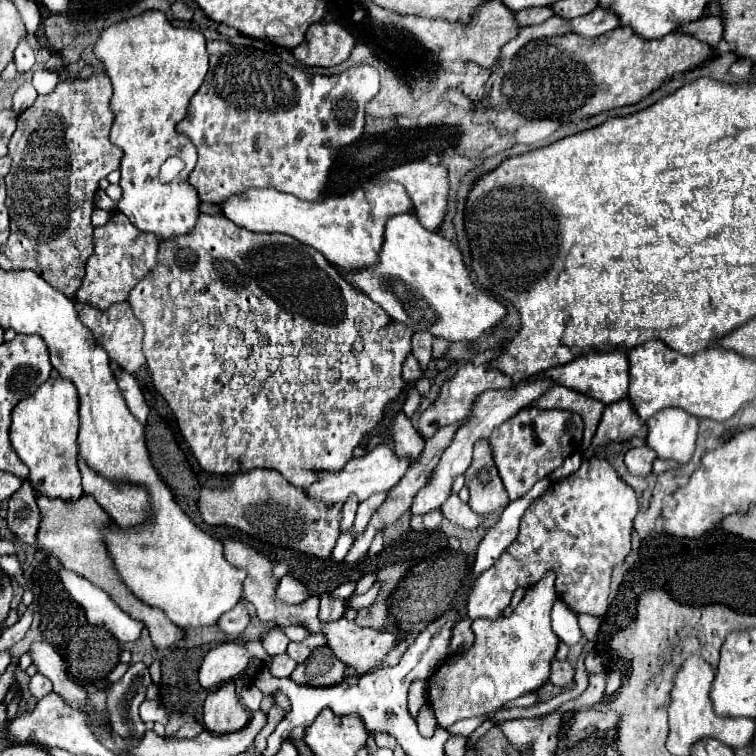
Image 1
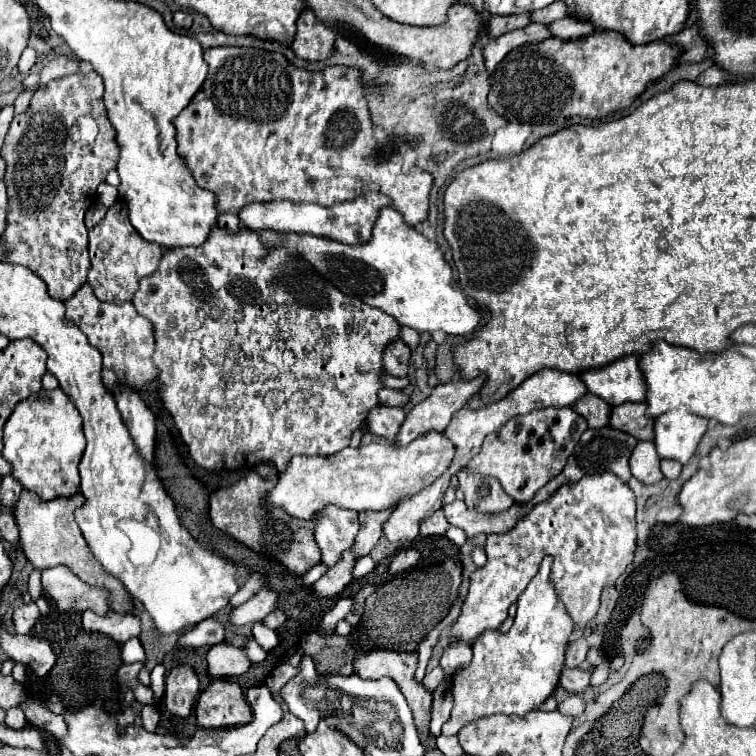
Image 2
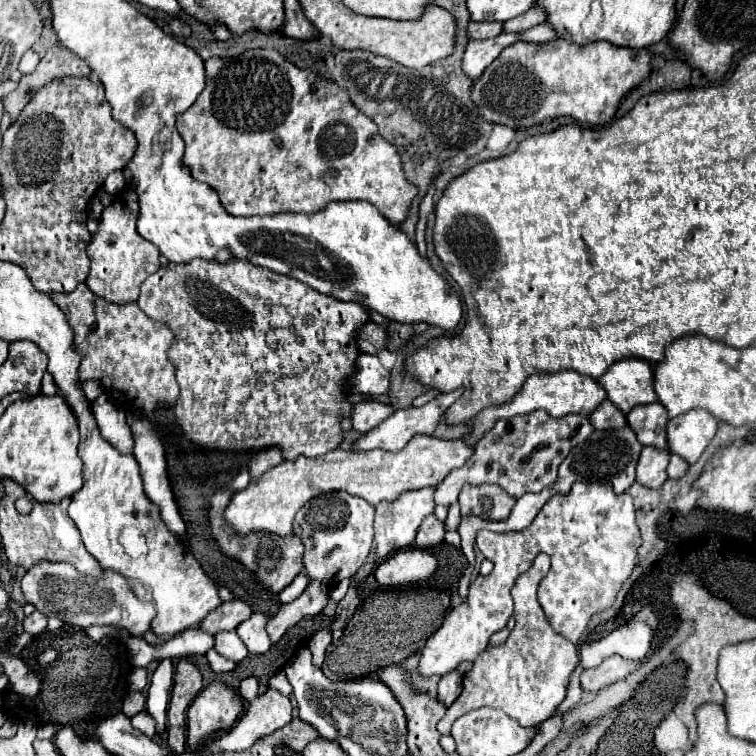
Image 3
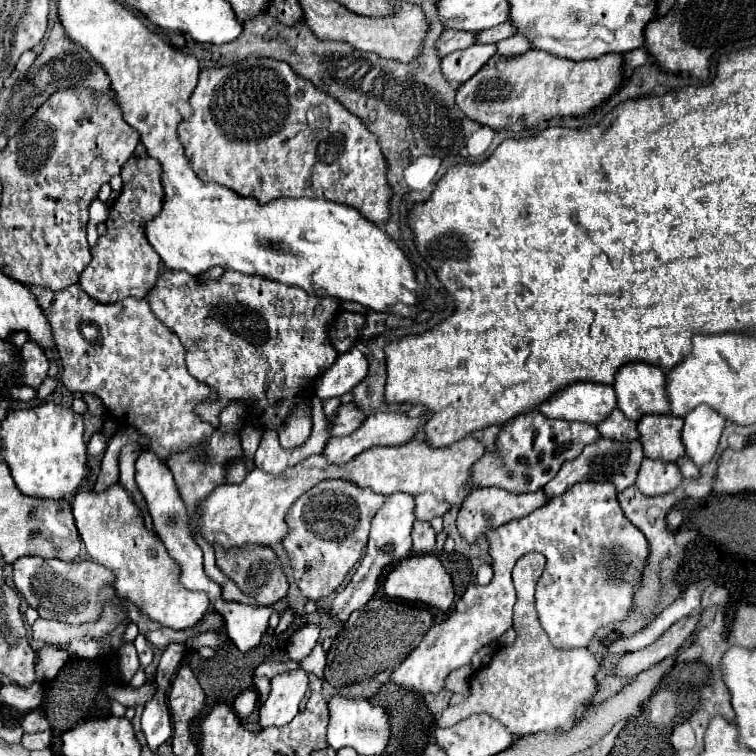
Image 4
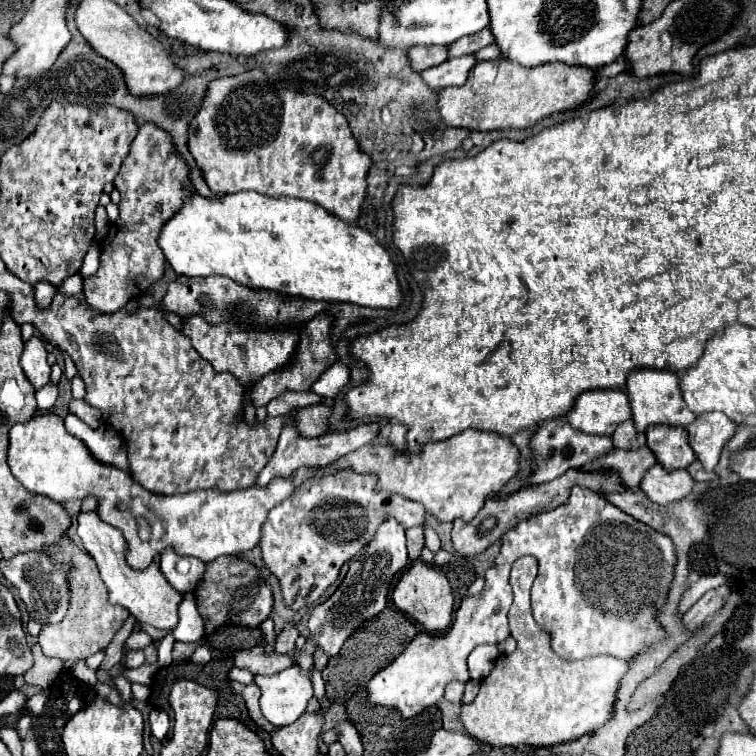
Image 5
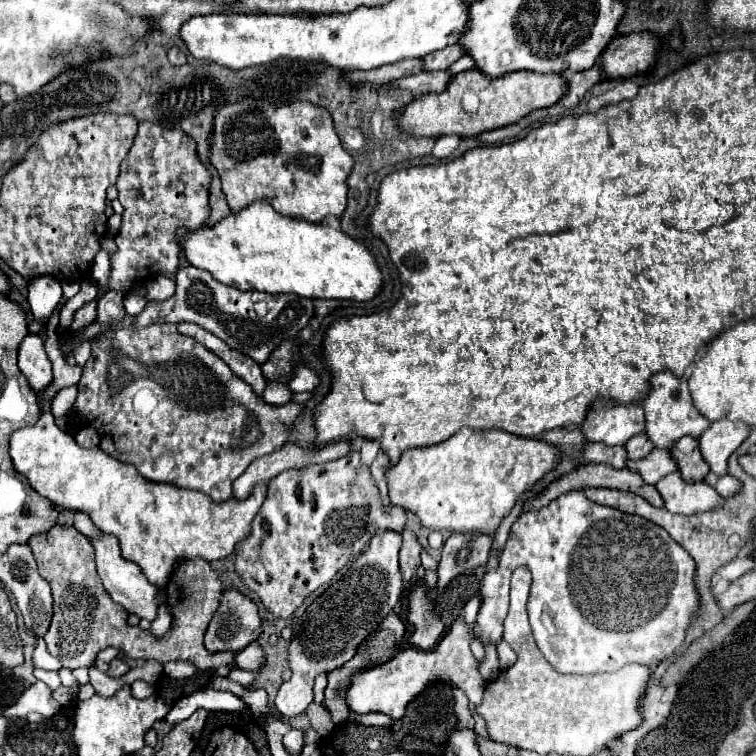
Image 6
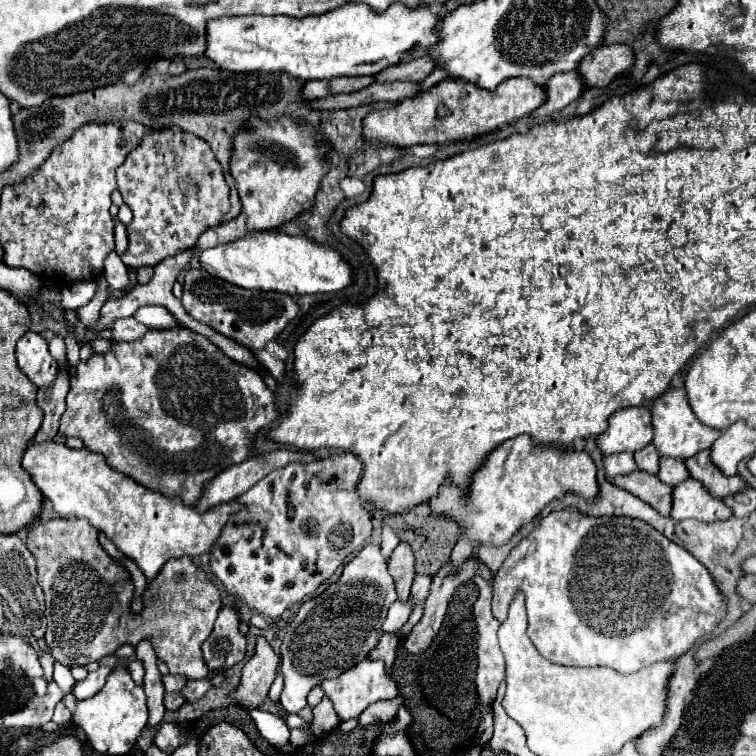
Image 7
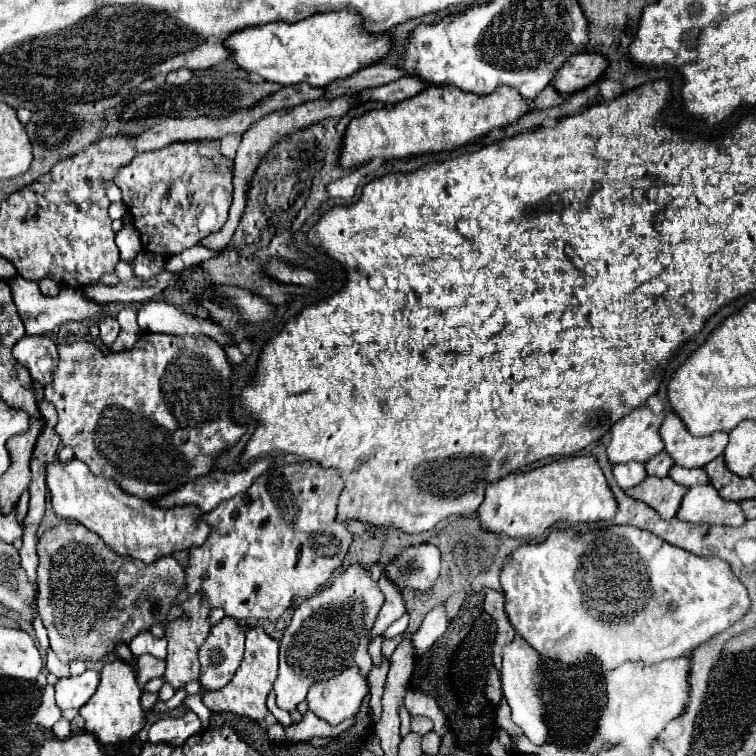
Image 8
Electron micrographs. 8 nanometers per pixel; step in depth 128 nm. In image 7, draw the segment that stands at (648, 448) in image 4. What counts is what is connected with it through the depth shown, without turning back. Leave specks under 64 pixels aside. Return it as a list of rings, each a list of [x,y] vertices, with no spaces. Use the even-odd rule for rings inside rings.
[[[702,450],[696,456],[688,458],[686,466],[688,466],[692,478],[696,478],[698,482],[702,482],[712,496],[724,498],[728,494],[738,494],[738,492],[750,488],[742,476],[732,476],[732,478],[724,476],[714,466],[714,462],[710,460],[710,452],[708,450]]]

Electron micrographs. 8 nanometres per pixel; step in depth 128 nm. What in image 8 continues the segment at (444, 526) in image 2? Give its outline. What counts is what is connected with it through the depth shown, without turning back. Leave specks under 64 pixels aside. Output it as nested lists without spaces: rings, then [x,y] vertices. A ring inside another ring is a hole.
[[[380,578],[378,586],[380,586],[386,600],[384,600],[384,606],[380,608],[380,614],[374,622],[374,628],[370,630],[368,642],[374,642],[376,636],[380,636],[394,620],[398,620],[404,614],[404,600],[402,600],[402,594],[396,590],[396,586],[386,578]]]

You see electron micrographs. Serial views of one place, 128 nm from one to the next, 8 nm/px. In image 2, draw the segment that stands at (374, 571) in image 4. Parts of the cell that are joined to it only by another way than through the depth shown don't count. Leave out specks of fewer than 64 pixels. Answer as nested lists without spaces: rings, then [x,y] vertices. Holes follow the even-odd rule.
[[[456,466],[446,470],[442,476],[438,476],[430,486],[422,488],[402,504],[398,504],[390,518],[384,522],[382,530],[384,536],[390,542],[412,542],[418,536],[418,528],[422,520],[426,520],[430,514],[434,514],[438,508],[442,508],[442,496],[448,490],[450,476],[454,474]]]

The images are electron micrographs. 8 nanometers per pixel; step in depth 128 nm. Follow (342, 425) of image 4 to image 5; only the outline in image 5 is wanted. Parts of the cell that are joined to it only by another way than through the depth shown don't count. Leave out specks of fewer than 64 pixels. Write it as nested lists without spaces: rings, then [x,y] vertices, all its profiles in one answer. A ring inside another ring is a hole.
[[[312,404],[298,408],[294,414],[294,424],[302,436],[312,438],[312,436],[322,436],[326,432],[326,418],[330,416],[330,406],[326,404]]]

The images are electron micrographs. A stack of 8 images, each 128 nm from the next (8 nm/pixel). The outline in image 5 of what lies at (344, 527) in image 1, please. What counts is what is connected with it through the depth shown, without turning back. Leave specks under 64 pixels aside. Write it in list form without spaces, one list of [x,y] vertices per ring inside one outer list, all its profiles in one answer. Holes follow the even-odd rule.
[[[350,468],[326,476],[312,476],[306,482],[302,482],[288,500],[280,502],[274,510],[270,510],[266,524],[262,526],[262,540],[258,542],[262,562],[280,582],[282,602],[294,612],[316,602],[326,592],[326,588],[338,578],[338,572],[344,566],[344,562],[360,554],[362,548],[374,538],[378,524],[382,524],[382,520],[388,520],[390,516],[394,516],[404,528],[412,528],[422,526],[426,510],[422,504],[406,500],[404,496],[376,490],[374,476],[350,472]]]

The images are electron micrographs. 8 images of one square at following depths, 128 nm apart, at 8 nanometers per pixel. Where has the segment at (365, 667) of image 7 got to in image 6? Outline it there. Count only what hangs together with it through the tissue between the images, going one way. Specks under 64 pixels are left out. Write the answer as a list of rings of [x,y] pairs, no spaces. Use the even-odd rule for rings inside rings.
[[[456,620],[454,628],[444,636],[444,640],[440,640],[438,646],[428,650],[428,652],[426,650],[416,650],[416,648],[406,648],[406,650],[398,652],[386,664],[366,668],[364,672],[354,672],[354,676],[350,676],[350,684],[346,688],[346,704],[356,714],[384,712],[384,714],[392,716],[394,720],[398,720],[398,718],[404,716],[406,704],[412,698],[416,698],[430,682],[436,682],[436,680],[452,682],[466,692],[466,696],[470,700],[470,706],[472,706],[472,718],[476,722],[474,730],[484,740],[490,740],[486,736],[486,722],[482,720],[482,716],[478,716],[478,704],[482,704],[484,680],[480,678],[478,662],[476,662],[474,654],[470,652],[468,628],[466,628],[464,620]]]

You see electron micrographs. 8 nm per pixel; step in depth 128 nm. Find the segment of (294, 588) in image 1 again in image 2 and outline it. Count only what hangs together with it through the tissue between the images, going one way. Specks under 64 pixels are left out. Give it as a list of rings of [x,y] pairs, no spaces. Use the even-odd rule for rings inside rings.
[[[260,590],[248,602],[244,602],[238,608],[234,608],[228,614],[228,622],[232,626],[244,626],[244,624],[260,622],[276,608],[276,604],[278,604],[278,600],[276,600],[276,594],[272,590]]]

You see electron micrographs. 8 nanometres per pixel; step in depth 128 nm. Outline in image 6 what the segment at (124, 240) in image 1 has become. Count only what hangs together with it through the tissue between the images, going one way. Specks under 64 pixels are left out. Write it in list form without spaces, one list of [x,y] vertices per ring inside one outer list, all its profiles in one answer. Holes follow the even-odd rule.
[[[140,122],[138,136],[120,164],[116,182],[118,200],[124,206],[122,228],[114,238],[118,252],[112,254],[110,288],[142,284],[160,272],[176,272],[182,246],[178,244],[178,228],[196,232],[210,218],[210,184],[212,174],[196,152],[196,142],[186,138],[182,130],[160,128]],[[96,298],[96,300],[92,300],[92,302],[88,302],[86,306],[82,306],[80,310],[76,310],[76,312],[74,312],[72,324],[68,326],[68,330],[70,330],[70,332],[78,332],[80,328],[88,326],[88,324],[96,318],[96,302],[98,302],[98,298]]]

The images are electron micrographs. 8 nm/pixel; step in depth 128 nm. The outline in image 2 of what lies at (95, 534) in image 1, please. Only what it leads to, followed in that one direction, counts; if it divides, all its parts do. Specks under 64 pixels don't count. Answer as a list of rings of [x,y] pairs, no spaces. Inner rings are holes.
[[[22,490],[20,500],[16,502],[12,514],[20,532],[20,548],[24,552],[24,556],[28,558],[28,562],[34,568],[46,570],[50,566],[58,566],[58,564],[66,564],[78,578],[82,578],[84,582],[92,584],[92,586],[104,586],[110,590],[112,596],[112,606],[118,612],[126,612],[126,606],[130,606],[130,596],[126,592],[126,588],[122,586],[122,582],[118,582],[114,576],[110,576],[100,564],[98,560],[92,556],[90,548],[86,546],[86,540],[74,520],[74,510],[84,502],[84,498],[78,494],[68,496],[68,498],[54,498],[48,502],[42,502],[34,492]]]

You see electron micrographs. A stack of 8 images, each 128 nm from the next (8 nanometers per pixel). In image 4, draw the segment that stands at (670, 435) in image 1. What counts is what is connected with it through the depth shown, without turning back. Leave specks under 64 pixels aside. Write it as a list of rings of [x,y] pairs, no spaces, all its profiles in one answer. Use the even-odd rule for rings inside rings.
[[[702,404],[684,416],[682,442],[692,462],[702,468],[716,454],[718,440],[726,428],[726,418]]]

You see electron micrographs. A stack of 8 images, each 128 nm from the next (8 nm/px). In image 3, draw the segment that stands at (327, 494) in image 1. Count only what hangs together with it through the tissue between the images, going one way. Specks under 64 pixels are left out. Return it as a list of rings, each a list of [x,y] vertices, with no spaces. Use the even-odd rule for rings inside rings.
[[[416,434],[410,444],[400,452],[352,452],[336,448],[314,458],[298,456],[296,460],[284,460],[282,464],[270,468],[258,480],[250,482],[244,490],[236,492],[224,510],[224,520],[236,534],[270,532],[276,536],[290,536],[292,522],[300,506],[322,492],[342,490],[360,496],[376,506],[382,500],[396,500],[400,492],[406,490],[438,486],[472,454],[474,448],[468,446],[464,440],[440,440],[434,436]]]

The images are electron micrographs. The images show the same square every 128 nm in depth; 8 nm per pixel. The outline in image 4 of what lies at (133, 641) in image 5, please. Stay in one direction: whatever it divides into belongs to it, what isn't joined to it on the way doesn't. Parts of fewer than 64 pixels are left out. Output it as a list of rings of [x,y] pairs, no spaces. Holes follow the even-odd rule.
[[[126,642],[122,648],[120,648],[120,676],[124,682],[130,682],[130,679],[136,670],[140,668],[140,662],[138,662],[138,656],[136,656],[136,649],[134,642]]]

